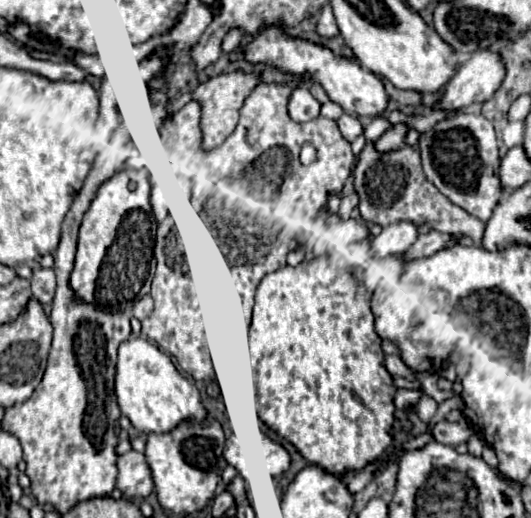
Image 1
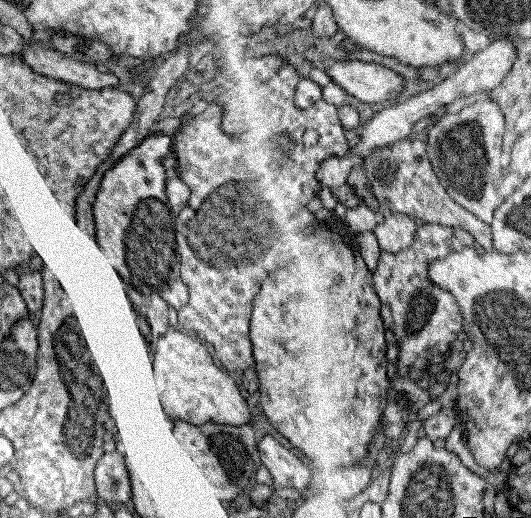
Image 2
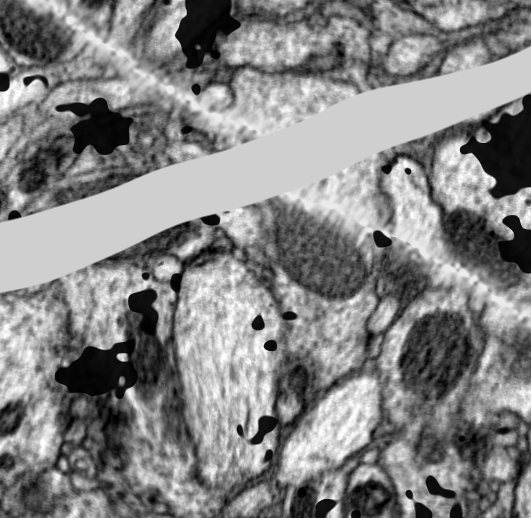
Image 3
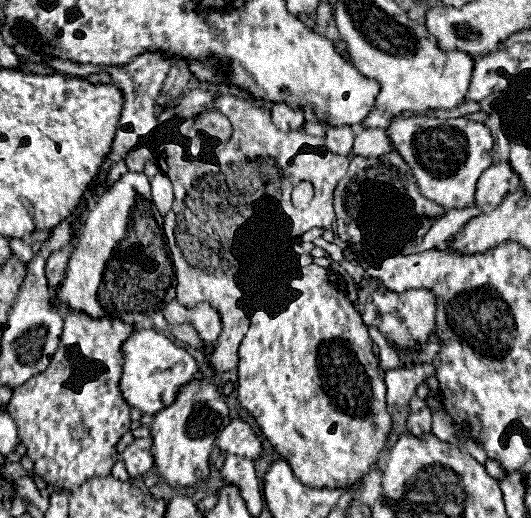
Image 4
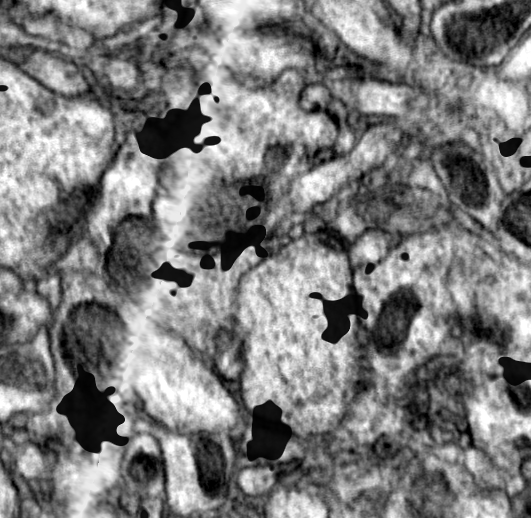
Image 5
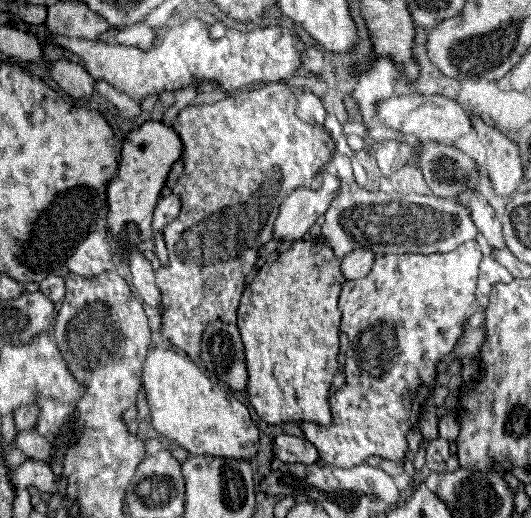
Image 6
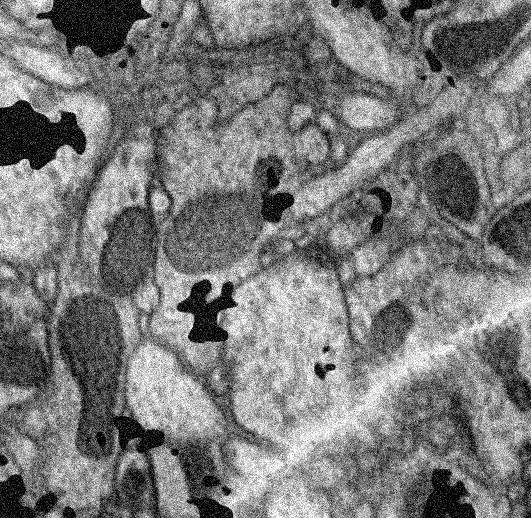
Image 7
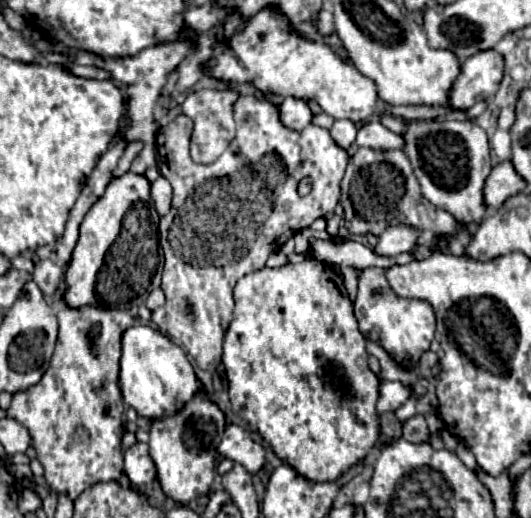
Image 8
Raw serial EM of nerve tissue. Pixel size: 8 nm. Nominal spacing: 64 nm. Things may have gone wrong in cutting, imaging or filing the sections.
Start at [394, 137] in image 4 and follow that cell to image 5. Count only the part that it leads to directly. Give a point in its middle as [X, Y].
[466, 175]

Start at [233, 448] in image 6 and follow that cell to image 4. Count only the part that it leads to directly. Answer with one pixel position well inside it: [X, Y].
[156, 368]

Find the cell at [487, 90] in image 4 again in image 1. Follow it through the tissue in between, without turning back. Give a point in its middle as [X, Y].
[480, 78]

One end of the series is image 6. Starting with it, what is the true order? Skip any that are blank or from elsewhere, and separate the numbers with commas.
6, 3, 5, 7, 2, 1, 8, 4

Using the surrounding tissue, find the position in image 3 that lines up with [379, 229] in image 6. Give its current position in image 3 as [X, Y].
[153, 242]

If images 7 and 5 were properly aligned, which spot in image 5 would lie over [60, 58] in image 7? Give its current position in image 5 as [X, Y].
[62, 63]

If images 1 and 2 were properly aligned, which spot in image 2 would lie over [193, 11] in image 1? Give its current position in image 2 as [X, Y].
[210, 26]

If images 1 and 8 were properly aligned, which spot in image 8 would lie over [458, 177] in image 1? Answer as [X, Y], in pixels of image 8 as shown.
[451, 185]

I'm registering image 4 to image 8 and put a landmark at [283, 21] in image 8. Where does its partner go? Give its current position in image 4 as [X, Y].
[279, 16]

